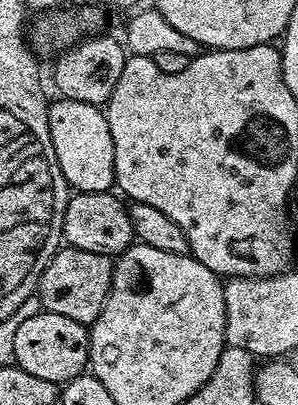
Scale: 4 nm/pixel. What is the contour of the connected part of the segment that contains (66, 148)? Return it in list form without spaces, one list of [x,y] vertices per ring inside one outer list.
[[[67,97],[61,99],[54,99],[49,102],[50,110],[48,111],[48,131],[52,135],[52,147],[56,151],[56,163],[60,163],[60,171],[64,175],[67,185],[71,190],[80,193],[108,193],[115,188],[116,182],[114,180],[114,164],[116,163],[116,151],[112,147],[112,131],[108,131],[108,119],[105,112],[97,105],[89,105],[88,103],[80,103],[76,99],[68,99]]]

